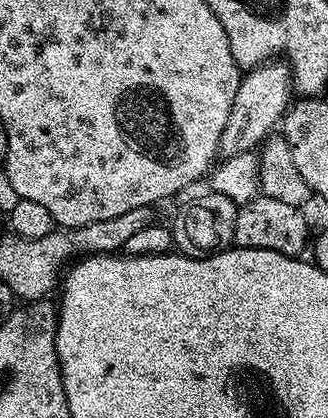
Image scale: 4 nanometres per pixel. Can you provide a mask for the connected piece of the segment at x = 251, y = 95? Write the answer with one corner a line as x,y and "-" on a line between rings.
269,61
260,67
251,68
241,78
238,93
234,93
234,105
230,105
230,117
226,120
226,129
222,129
219,154
228,159
235,154
254,151
263,144
283,120
293,91
292,69
287,62

